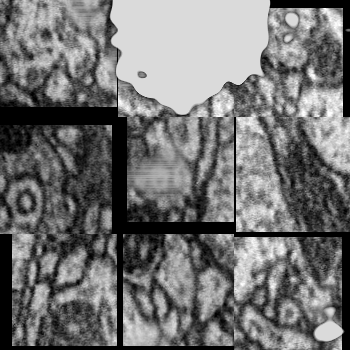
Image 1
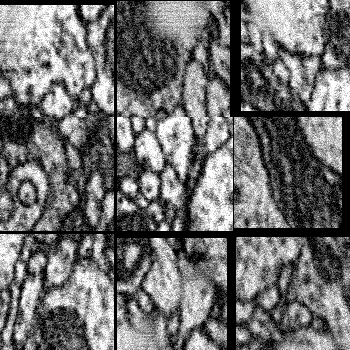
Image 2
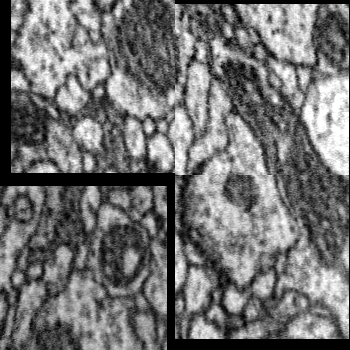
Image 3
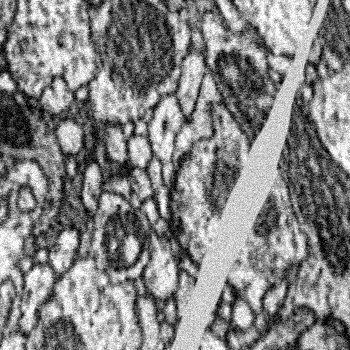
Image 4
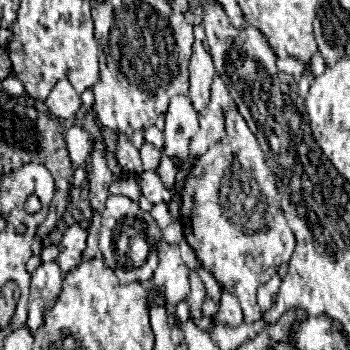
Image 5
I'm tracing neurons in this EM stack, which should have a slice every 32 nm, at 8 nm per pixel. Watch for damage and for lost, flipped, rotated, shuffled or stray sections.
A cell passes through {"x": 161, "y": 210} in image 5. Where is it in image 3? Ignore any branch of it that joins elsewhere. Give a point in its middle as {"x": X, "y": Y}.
{"x": 150, "y": 222}

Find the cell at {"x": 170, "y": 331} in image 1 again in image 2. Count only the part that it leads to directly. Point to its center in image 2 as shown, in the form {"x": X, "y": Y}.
{"x": 160, "y": 333}

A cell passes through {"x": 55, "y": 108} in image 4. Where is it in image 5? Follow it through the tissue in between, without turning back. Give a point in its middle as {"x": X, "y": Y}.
{"x": 63, "y": 101}

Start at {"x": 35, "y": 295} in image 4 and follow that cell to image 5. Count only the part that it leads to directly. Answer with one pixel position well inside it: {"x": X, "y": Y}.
{"x": 46, "y": 280}

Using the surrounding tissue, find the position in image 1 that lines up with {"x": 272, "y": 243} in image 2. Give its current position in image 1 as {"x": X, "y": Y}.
{"x": 261, "y": 243}

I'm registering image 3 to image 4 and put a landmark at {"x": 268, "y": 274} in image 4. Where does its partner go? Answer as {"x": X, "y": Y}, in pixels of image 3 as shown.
{"x": 256, "y": 259}

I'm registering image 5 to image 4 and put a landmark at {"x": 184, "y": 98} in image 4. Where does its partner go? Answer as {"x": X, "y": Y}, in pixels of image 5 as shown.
{"x": 196, "y": 102}

